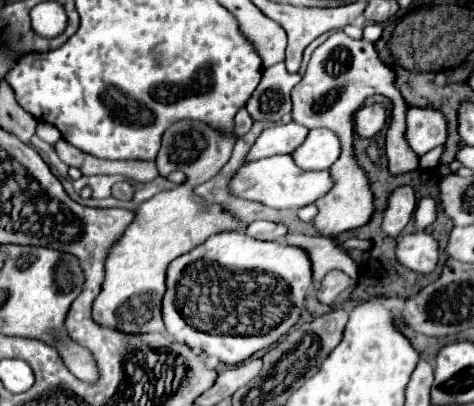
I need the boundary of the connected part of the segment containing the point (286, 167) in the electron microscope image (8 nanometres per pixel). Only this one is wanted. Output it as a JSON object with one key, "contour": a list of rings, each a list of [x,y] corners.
{"contour":[[[290,154],[275,155],[275,157],[247,163],[229,181],[231,195],[273,209],[299,209],[311,205],[313,201],[323,197],[329,189],[331,189],[331,179],[327,171],[301,171],[294,161],[291,161]]]}

